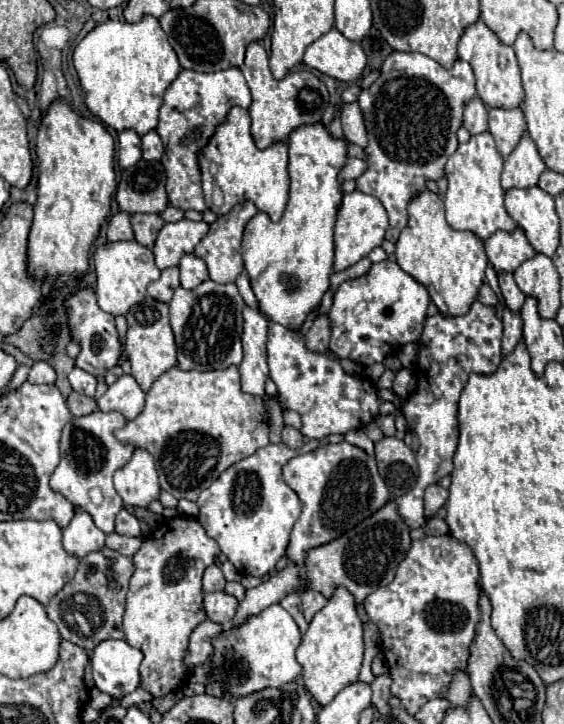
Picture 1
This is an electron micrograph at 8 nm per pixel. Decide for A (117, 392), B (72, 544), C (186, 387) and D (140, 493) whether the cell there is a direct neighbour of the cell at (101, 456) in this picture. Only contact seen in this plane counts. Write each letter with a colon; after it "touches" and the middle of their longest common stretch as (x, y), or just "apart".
A: touches (114, 410)
B: touches (93, 520)
C: touches (120, 439)
D: touches (113, 478)

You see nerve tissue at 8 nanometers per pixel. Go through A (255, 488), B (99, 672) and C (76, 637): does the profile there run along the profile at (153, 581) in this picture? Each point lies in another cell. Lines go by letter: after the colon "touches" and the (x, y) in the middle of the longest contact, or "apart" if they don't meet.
A: touches (208, 535)
B: touches (140, 662)
C: touches (125, 597)

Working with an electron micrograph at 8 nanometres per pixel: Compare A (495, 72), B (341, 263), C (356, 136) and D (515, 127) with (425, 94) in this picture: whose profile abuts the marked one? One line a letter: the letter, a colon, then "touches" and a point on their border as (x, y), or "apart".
A: touches (472, 71)
B: touches (382, 205)
C: touches (364, 122)
D: apart

